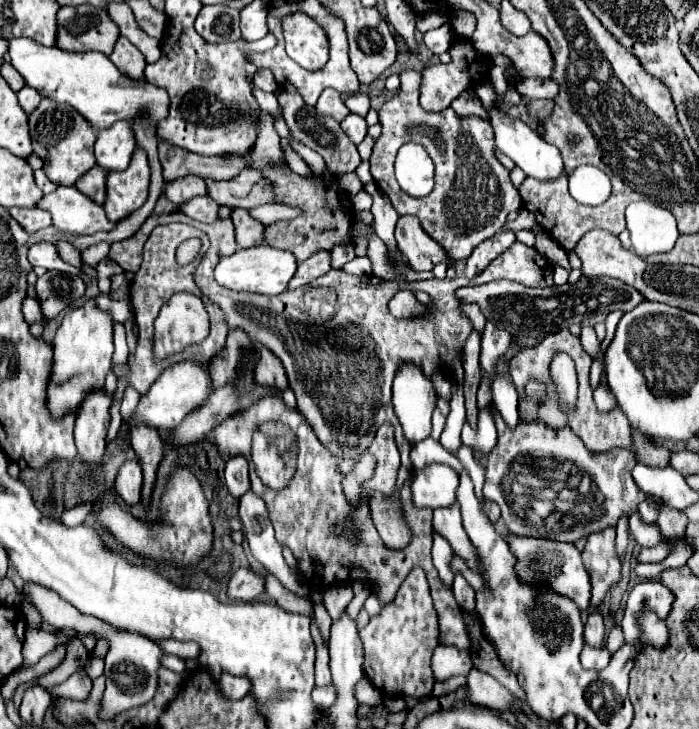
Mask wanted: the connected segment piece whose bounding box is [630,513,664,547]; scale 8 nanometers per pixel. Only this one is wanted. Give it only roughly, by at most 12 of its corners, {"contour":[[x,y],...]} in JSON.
{"contour":[[630,519],[630,531],[642,547],[652,547],[664,537],[656,525]]}

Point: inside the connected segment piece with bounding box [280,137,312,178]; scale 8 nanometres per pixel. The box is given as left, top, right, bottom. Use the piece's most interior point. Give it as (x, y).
(293, 160)

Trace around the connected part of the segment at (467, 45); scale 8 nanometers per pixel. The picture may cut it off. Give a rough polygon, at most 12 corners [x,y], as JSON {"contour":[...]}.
{"contour":[[456,38],[452,63],[422,70],[420,105],[442,111],[489,74],[470,39]]}

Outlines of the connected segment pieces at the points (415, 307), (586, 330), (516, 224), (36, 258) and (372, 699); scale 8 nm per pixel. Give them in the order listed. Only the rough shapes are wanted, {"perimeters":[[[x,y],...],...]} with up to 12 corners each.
{"perimeters":[[[400,289],[390,299],[394,317],[426,317],[430,311],[412,291]],[[582,323],[580,341],[586,353],[596,357],[600,341],[590,325]],[[520,209],[516,221],[506,223],[506,229],[534,229],[536,217],[528,209]],[[52,243],[28,247],[28,261],[46,269],[76,273]],[[368,679],[356,685],[356,701],[382,703],[382,695]]]}

